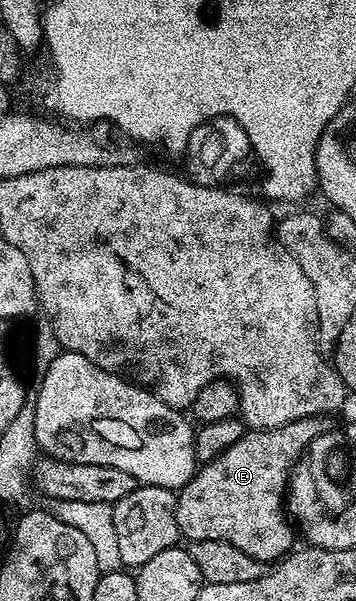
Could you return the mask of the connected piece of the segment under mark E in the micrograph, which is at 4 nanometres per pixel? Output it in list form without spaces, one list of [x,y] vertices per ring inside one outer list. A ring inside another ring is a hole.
[[[312,415],[299,421],[291,421],[282,427],[270,431],[246,430],[245,435],[231,449],[224,451],[204,464],[193,476],[190,483],[180,488],[177,495],[177,530],[186,540],[218,539],[235,545],[235,549],[243,549],[251,557],[255,557],[265,564],[272,564],[294,550],[294,524],[287,518],[287,492],[289,477],[293,468],[304,455],[307,448],[321,435],[330,430],[328,418]]]

